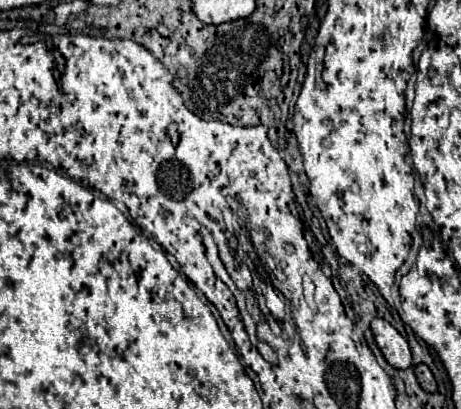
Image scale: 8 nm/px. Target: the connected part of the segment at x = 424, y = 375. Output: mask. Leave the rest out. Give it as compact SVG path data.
M417 364L415 366L415 376L417 376L417 380L419 380L419 384L421 384L421 388L425 390L425 392L435 392L437 390L437 384L435 384L435 378L433 378L433 374L431 374L431 370L425 366L425 364Z

